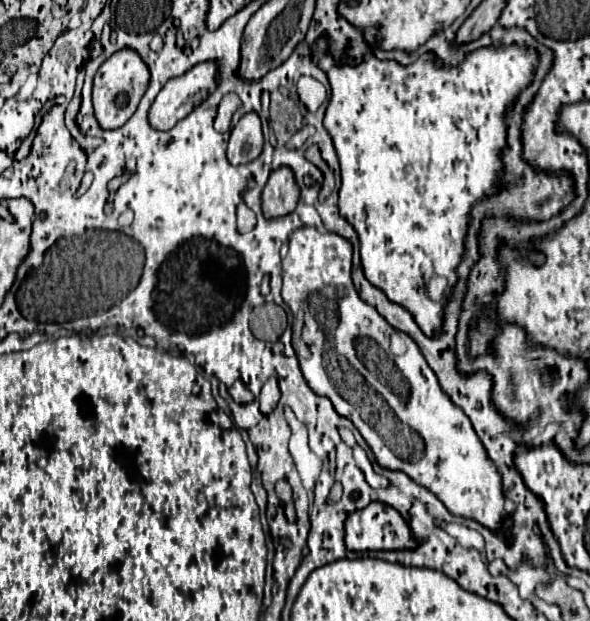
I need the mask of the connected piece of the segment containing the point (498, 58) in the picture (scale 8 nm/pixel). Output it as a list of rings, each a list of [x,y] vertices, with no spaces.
[[[319,39],[313,47],[313,57],[319,63],[319,67],[327,73],[329,83],[331,83],[331,103],[327,107],[323,125],[329,131],[339,163],[341,163],[341,189],[339,189],[339,213],[341,217],[345,217],[357,231],[359,235],[359,243],[361,243],[361,263],[363,263],[363,271],[365,277],[379,287],[391,301],[403,305],[407,311],[413,313],[417,325],[421,327],[421,331],[425,335],[435,335],[437,329],[441,327],[443,321],[443,313],[441,313],[441,305],[433,303],[429,297],[425,297],[421,293],[421,285],[429,279],[431,273],[443,275],[447,279],[455,279],[455,269],[461,261],[461,251],[463,251],[463,237],[465,237],[465,229],[467,229],[467,219],[469,219],[469,211],[473,207],[473,203],[477,199],[481,199],[483,195],[489,195],[495,191],[495,181],[499,177],[497,169],[501,169],[501,161],[499,155],[505,147],[505,113],[513,107],[513,101],[517,97],[517,93],[521,89],[525,89],[533,77],[533,69],[537,65],[537,53],[529,51],[529,49],[521,49],[517,45],[507,47],[507,49],[493,49],[493,47],[485,47],[485,49],[477,49],[473,53],[467,55],[467,59],[453,69],[443,69],[443,67],[435,67],[435,61],[429,53],[421,55],[415,63],[403,67],[395,61],[379,61],[377,57],[369,55],[363,59],[361,65],[349,65],[347,61],[337,65],[329,55],[327,55],[327,39]]]

